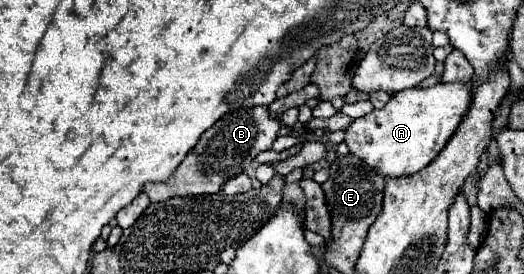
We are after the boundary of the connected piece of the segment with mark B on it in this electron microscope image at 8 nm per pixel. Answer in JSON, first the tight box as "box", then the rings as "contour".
{"box":[144,107,280,203],"contour":[[[252,107],[252,109],[236,109],[226,113],[222,119],[214,123],[208,131],[202,133],[200,141],[188,151],[186,159],[178,165],[172,177],[164,183],[146,183],[144,193],[150,197],[152,203],[164,201],[168,197],[186,197],[186,195],[204,195],[204,193],[218,193],[226,179],[242,173],[254,161],[260,151],[268,151],[278,135],[280,121],[272,119],[266,107]]]}

